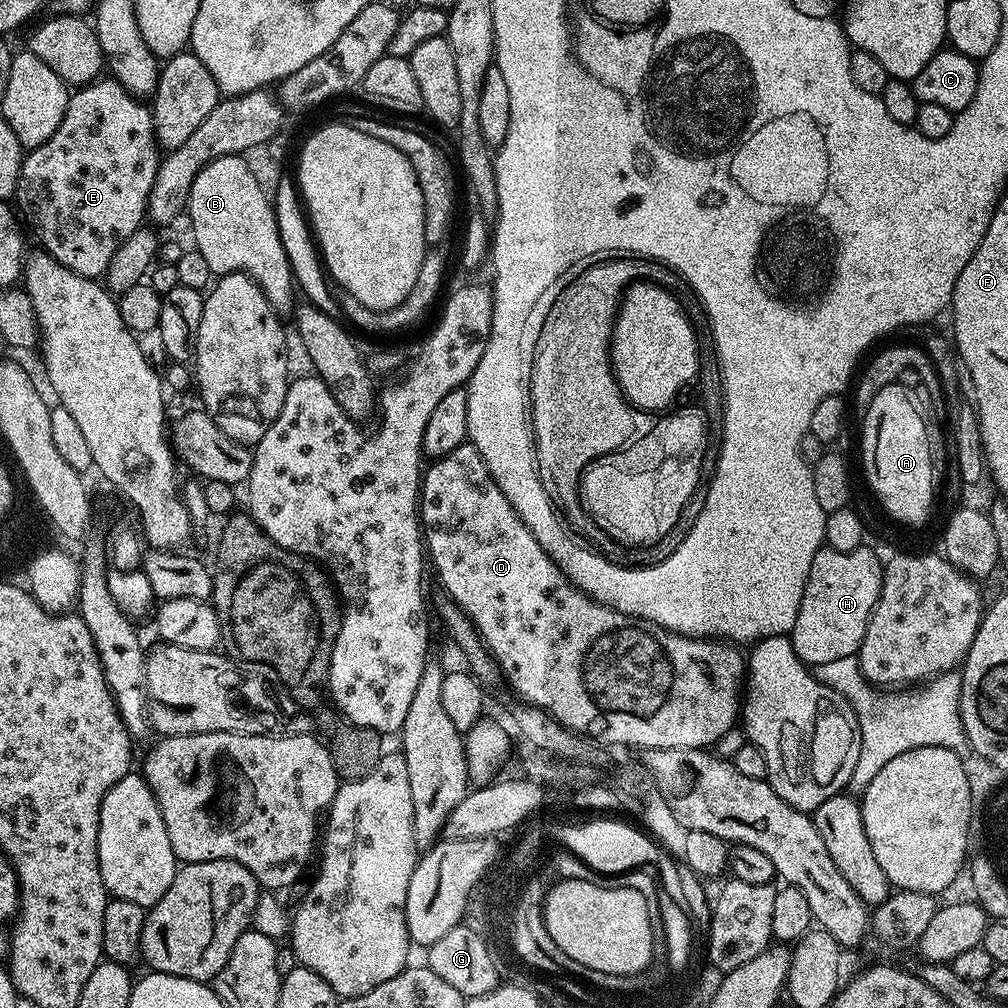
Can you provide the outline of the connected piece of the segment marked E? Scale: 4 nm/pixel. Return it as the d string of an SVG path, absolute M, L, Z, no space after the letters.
M101 78L92 81L91 84L77 87L69 95L66 114L62 118L58 130L54 130L52 137L46 142L42 142L42 146L31 149L25 155L14 200L15 203L20 203L21 209L19 208L19 211L22 213L22 216L22 211L24 211L25 217L23 216L23 219L25 221L28 219L36 227L36 236L44 243L41 244L43 251L53 256L62 266L66 266L66 270L72 270L74 274L100 278L107 273L110 266L110 258L114 258L114 250L118 250L118 246L122 246L122 242L126 242L126 238L130 238L130 234L134 234L134 230L138 230L145 223L148 211L148 195L156 181L161 161L162 156L158 151L156 143L156 127L152 121L151 107L129 93L117 80L113 78Z

